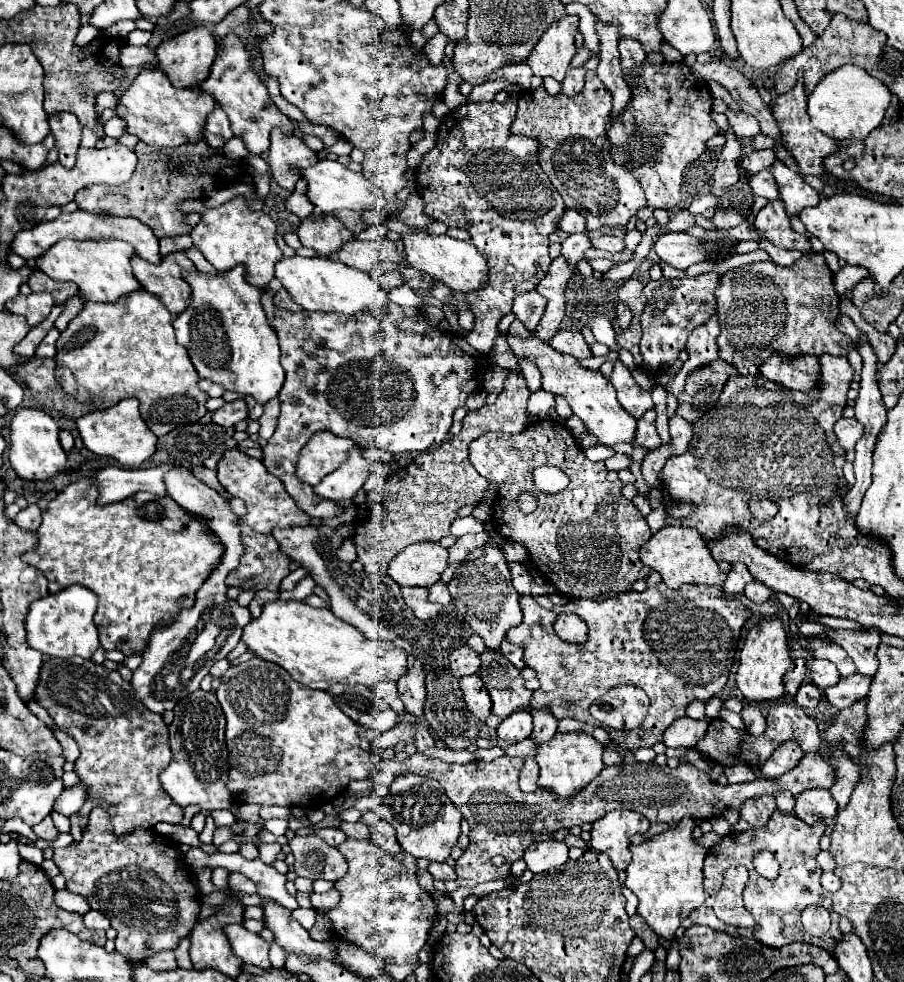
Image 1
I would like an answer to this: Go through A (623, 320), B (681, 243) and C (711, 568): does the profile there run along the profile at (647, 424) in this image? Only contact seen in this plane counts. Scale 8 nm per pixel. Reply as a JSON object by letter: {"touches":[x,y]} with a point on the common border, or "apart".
{"A":"apart","B":"apart","C":"apart"}

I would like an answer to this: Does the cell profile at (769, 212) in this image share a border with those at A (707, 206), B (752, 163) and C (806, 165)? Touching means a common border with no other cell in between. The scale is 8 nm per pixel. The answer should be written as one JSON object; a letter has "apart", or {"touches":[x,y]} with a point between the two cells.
{"A":"apart","B":"apart","C":"apart"}

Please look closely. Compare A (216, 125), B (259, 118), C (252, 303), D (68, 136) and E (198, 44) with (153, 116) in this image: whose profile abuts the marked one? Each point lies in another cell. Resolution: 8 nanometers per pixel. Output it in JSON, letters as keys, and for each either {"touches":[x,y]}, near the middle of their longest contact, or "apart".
{"A":{"touches":[209,115]},"B":{"touches":[208,94]},"C":"apart","D":"apart","E":{"touches":[175,85]}}

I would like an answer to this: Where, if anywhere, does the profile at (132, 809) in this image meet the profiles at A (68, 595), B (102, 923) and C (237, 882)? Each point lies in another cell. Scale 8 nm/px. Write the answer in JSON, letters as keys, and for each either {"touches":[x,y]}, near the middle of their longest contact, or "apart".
{"A":{"touches":[68,657]},"B":"apart","C":"apart"}

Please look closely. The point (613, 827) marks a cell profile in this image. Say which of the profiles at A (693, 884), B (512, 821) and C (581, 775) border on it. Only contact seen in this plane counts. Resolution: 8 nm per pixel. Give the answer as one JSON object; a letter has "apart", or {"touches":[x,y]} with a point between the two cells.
{"A":{"touches":[631,856]},"B":{"touches":[624,810]},"C":"apart"}

